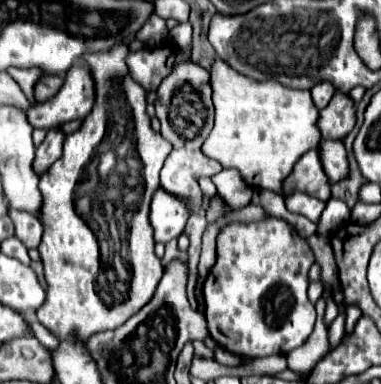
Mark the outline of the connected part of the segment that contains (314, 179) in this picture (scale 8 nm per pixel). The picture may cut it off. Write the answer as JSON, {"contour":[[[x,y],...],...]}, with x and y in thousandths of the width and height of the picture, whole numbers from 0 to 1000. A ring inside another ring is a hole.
{"contour":[[[816,388],[780,419],[764,461],[748,477],[748,492],[785,492],[843,523],[858,523],[869,513],[869,471],[848,445],[837,388]]]}

